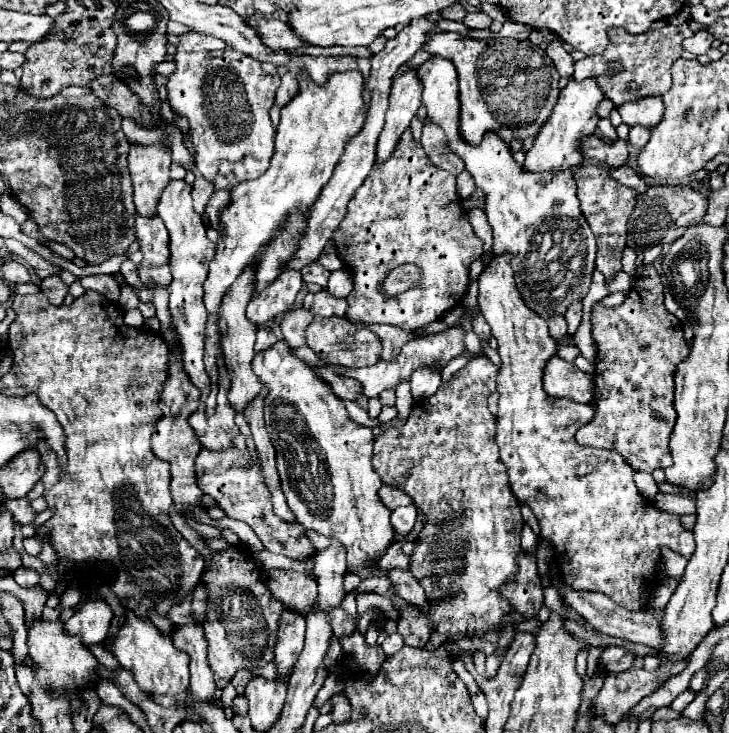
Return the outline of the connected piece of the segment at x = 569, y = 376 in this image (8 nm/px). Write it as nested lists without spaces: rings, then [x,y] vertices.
[[[553,356],[545,366],[543,386],[551,396],[571,398],[583,404],[589,404],[595,394],[593,376],[577,370],[573,362],[565,362],[559,356]]]

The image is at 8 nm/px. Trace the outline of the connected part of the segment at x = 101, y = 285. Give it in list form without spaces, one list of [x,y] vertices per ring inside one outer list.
[[[87,276],[87,278],[81,280],[81,284],[83,284],[83,288],[109,294],[109,300],[111,300],[111,302],[117,302],[117,300],[119,300],[121,288],[119,288],[119,284],[113,280],[113,276]]]

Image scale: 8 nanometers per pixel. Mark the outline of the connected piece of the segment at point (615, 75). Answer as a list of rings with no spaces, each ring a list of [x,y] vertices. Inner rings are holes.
[[[669,24],[661,30],[647,30],[643,34],[629,34],[623,28],[611,28],[611,44],[605,48],[601,56],[587,56],[575,62],[573,80],[595,78],[605,98],[609,98],[615,106],[635,102],[645,96],[663,96],[671,88],[671,66],[677,58],[681,58],[681,42],[689,36],[693,36],[693,32],[687,24]]]

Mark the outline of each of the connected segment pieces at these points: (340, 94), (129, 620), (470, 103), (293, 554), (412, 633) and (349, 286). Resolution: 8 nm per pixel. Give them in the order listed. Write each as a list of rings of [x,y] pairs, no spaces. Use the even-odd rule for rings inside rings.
[[[347,70],[347,72],[331,72],[327,82],[323,86],[315,84],[307,72],[299,72],[299,94],[281,110],[281,122],[277,126],[277,138],[275,138],[275,156],[271,160],[269,170],[259,176],[257,180],[247,180],[237,184],[231,190],[231,204],[221,212],[221,238],[217,244],[215,258],[209,266],[209,278],[205,282],[205,306],[209,312],[207,320],[207,344],[205,344],[205,368],[207,372],[217,374],[217,354],[221,352],[221,336],[217,332],[219,328],[219,306],[227,292],[227,288],[237,280],[237,276],[243,272],[245,264],[255,260],[257,254],[261,254],[261,264],[257,268],[257,282],[255,292],[261,292],[265,286],[269,286],[281,272],[283,264],[289,260],[289,256],[297,250],[297,240],[301,238],[301,232],[305,228],[305,212],[313,204],[313,200],[319,196],[321,188],[329,182],[333,176],[333,168],[337,160],[341,158],[341,152],[345,150],[345,142],[349,142],[351,136],[355,136],[365,122],[365,82],[363,74],[359,70]]]
[[[125,608],[125,622],[115,632],[109,634],[103,642],[105,648],[117,658],[117,662],[129,670],[137,684],[153,696],[153,700],[161,706],[177,706],[187,698],[189,686],[189,656],[183,650],[177,650],[171,642],[171,636],[163,634],[151,622],[139,618],[133,610]]]
[[[441,32],[427,40],[425,50],[447,56],[459,72],[459,136],[463,142],[481,144],[489,132],[495,132],[505,142],[515,138],[523,142],[535,136],[551,118],[561,92],[561,76],[541,46],[529,40],[493,38],[483,42],[457,32]],[[503,128],[513,128],[513,132],[501,132]]]
[[[233,446],[225,452],[211,452],[203,448],[199,488],[203,494],[209,494],[229,518],[247,522],[269,552],[287,556],[291,560],[309,560],[317,550],[313,542],[307,538],[307,530],[301,524],[291,524],[275,516],[271,504],[271,492],[259,468],[261,464],[257,450],[237,450]]]
[[[405,606],[401,612],[401,620],[397,622],[397,632],[403,638],[429,638],[431,628],[427,626],[427,616],[419,608]]]
[[[335,270],[335,272],[331,272],[327,290],[333,292],[337,298],[347,298],[349,292],[353,290],[353,280],[351,280],[349,272],[345,272],[345,270]]]

